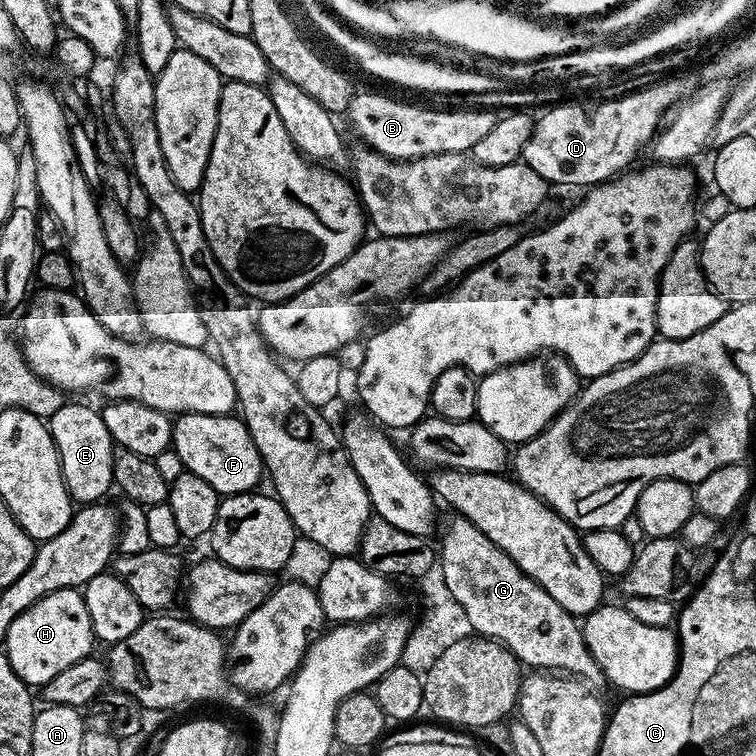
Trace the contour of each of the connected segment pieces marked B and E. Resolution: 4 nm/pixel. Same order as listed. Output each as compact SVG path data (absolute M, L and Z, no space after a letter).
M376 92L355 93L348 104L346 118L367 147L388 159L416 160L438 153L469 153L498 119L486 110L432 110Z
M66 402L58 414L47 421L48 428L56 443L60 455L60 469L68 487L68 494L73 501L81 505L100 502L105 499L108 488L113 487L112 458L114 445L110 438L110 430L106 430L106 422L102 422L97 409L87 408L84 404Z

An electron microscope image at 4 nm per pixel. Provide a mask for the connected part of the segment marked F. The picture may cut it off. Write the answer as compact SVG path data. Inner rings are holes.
M185 412L175 417L172 425L172 443L170 448L177 452L183 467L198 474L198 478L210 482L221 497L237 496L253 491L256 484L265 475L264 460L250 438L250 430L243 419L235 415L211 416L197 412Z

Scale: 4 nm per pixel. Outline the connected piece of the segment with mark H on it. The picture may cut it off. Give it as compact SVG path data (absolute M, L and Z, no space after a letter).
M67 588L58 590L54 594L46 594L32 608L28 608L14 622L10 622L8 637L2 642L6 649L6 655L10 666L25 684L29 686L43 686L54 678L54 674L62 674L66 666L74 666L74 662L84 660L93 651L94 637L90 626L90 614L86 614L86 602L83 595L77 589Z

